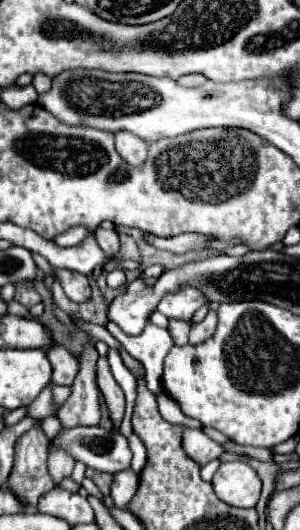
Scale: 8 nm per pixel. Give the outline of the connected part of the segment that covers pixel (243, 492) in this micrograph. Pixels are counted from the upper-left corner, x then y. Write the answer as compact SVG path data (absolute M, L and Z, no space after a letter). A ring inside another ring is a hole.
M222 463L212 479L218 499L232 507L254 507L260 497L260 477L256 471L244 463Z

